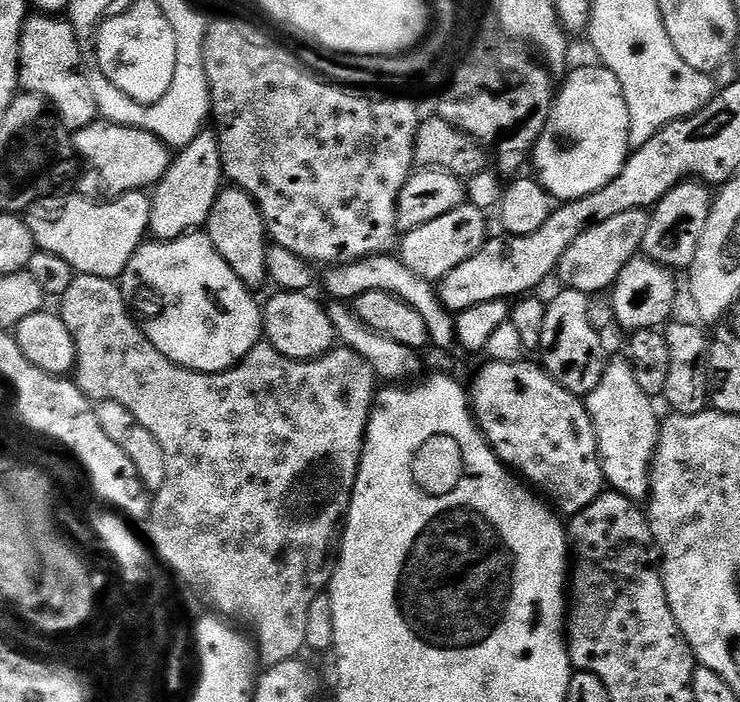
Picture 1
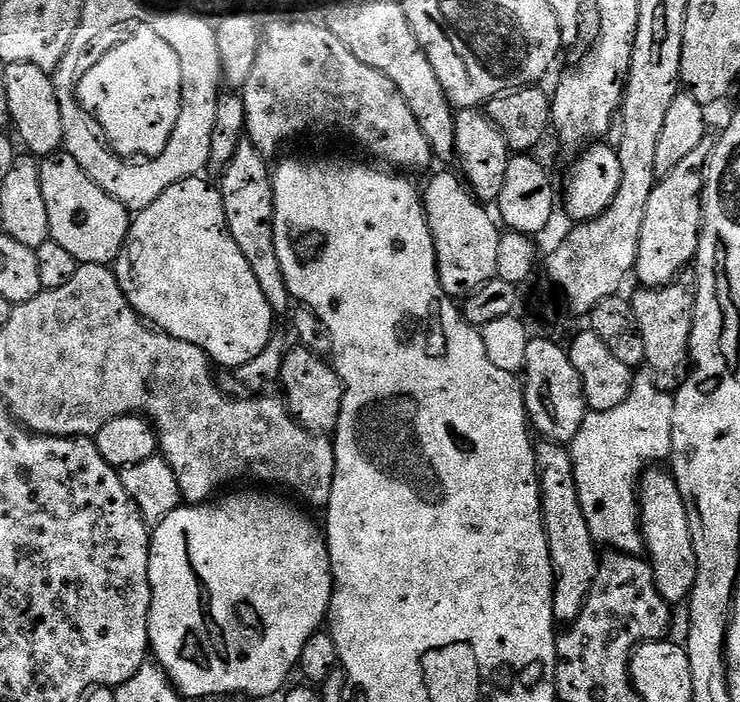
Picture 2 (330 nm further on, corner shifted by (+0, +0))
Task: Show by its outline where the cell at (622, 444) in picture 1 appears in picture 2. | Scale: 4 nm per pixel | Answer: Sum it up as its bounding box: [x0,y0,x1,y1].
[638,466,698,606]

